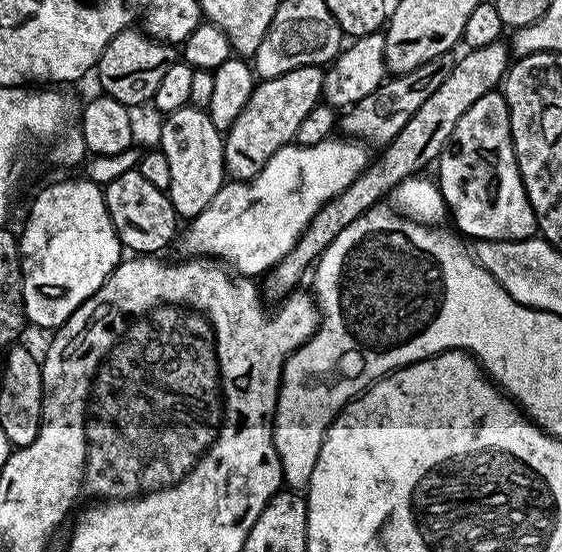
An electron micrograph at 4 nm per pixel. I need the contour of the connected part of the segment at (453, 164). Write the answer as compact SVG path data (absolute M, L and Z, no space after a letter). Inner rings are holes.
M494 91L483 95L483 99L478 99L463 114L463 119L455 123L455 131L451 131L451 139L445 144L445 150L436 162L436 169L435 180L441 187L448 216L451 221L453 217L454 223L458 225L456 228L466 238L478 241L518 241L538 236L535 211L527 199L527 191L523 187L523 179L519 175L515 159L511 119L504 92Z

